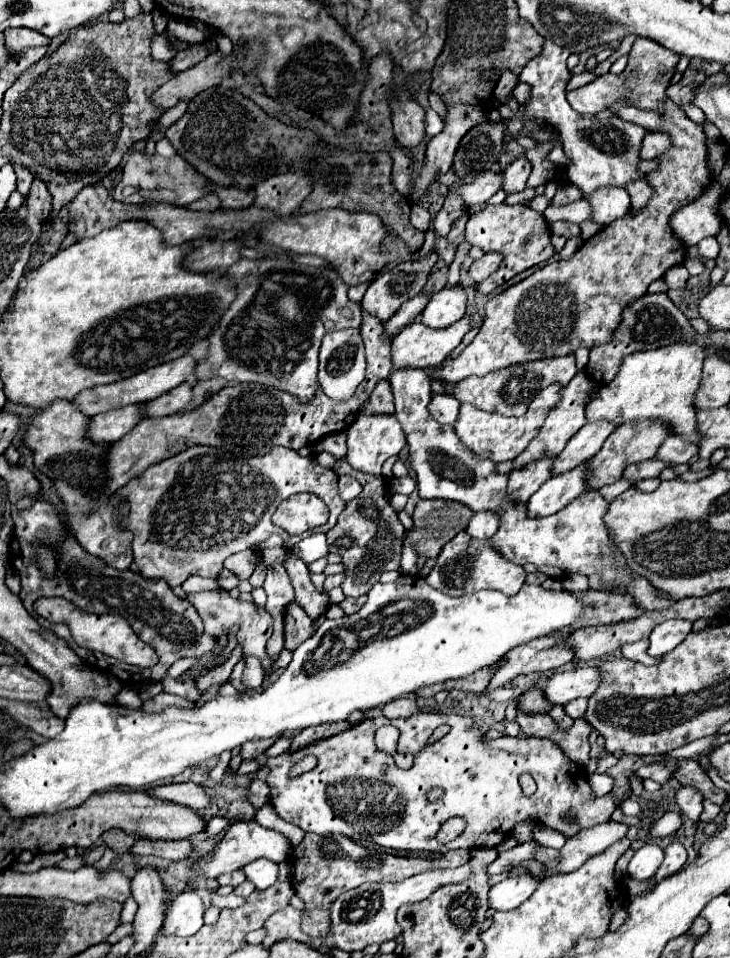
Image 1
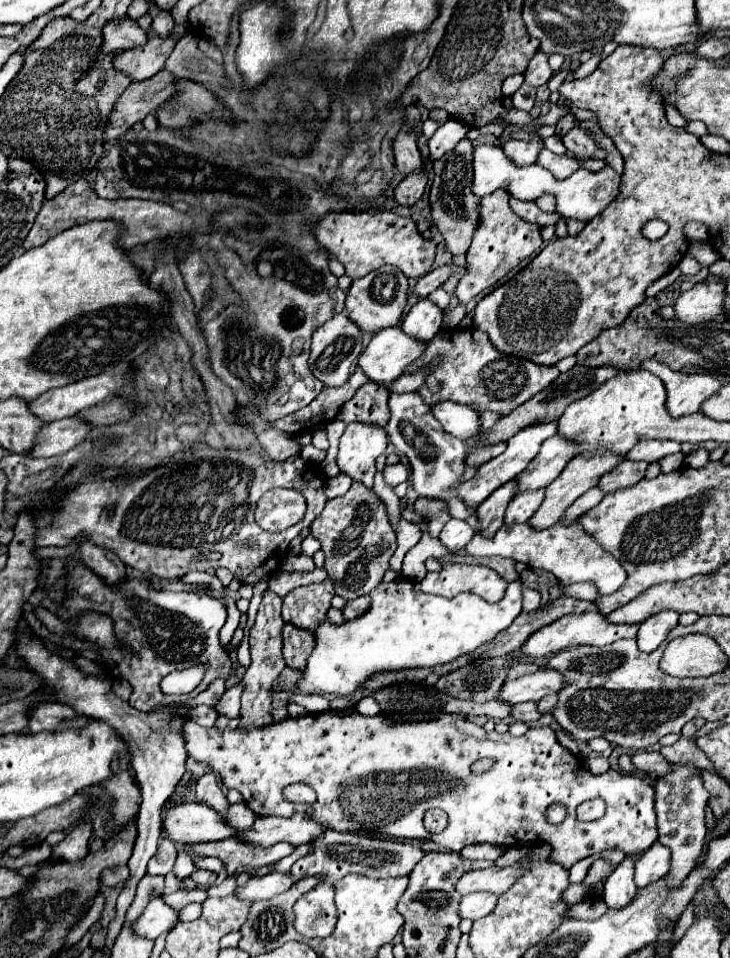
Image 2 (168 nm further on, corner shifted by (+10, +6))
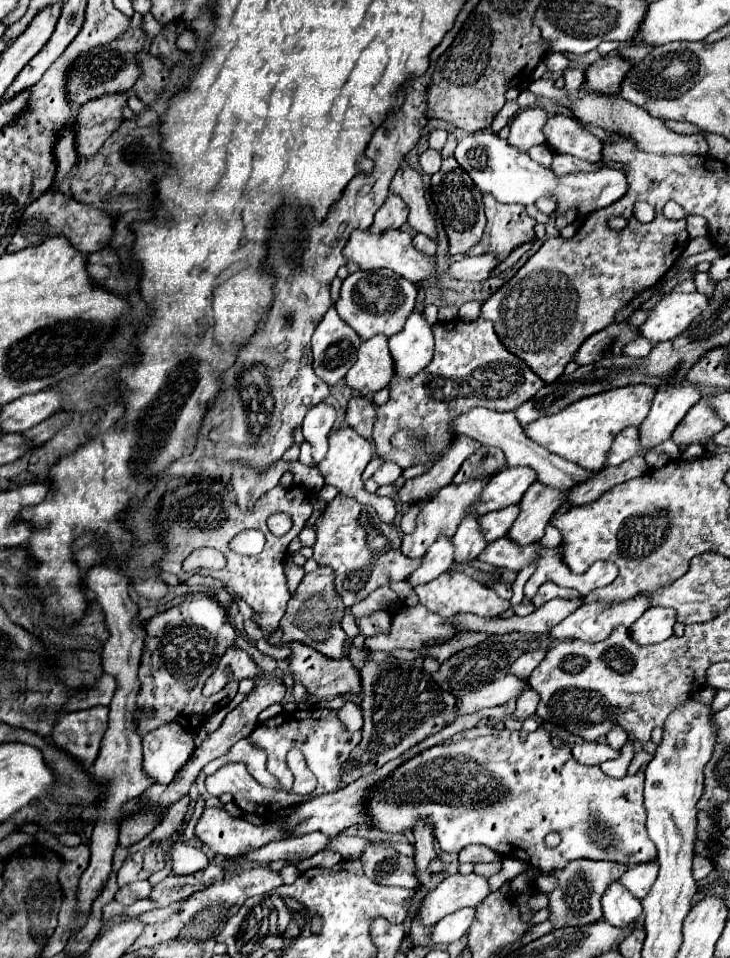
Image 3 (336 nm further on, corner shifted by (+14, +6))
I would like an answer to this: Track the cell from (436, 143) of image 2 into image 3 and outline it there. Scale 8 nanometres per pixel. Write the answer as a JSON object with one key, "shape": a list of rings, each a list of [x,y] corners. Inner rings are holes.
{"shape":[[[426,149],[426,151],[420,155],[420,167],[422,167],[422,171],[428,173],[428,175],[436,173],[436,171],[440,169],[440,163],[442,163],[442,155],[440,155],[440,151],[436,151],[436,149]]]}

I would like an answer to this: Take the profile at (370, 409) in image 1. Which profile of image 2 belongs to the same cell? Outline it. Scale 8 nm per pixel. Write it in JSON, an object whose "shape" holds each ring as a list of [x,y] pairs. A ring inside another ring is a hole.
{"shape":[[[368,381],[356,391],[350,401],[342,405],[342,409],[338,411],[338,419],[342,419],[344,423],[370,423],[386,427],[390,419],[388,397],[390,393],[386,387]]]}

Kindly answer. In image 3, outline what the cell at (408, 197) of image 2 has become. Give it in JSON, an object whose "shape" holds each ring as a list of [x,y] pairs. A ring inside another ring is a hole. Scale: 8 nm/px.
{"shape":[[[388,195],[388,199],[384,201],[384,207],[376,213],[376,219],[372,223],[372,233],[382,233],[390,227],[400,227],[402,223],[406,223],[408,217],[408,205],[398,197],[398,195]]]}

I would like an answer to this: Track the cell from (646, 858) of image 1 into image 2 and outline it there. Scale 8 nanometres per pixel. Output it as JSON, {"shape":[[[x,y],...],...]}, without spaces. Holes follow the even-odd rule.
{"shape":[[[626,857],[616,871],[606,879],[602,901],[608,909],[622,909],[636,897],[638,887],[634,885],[634,857]]]}

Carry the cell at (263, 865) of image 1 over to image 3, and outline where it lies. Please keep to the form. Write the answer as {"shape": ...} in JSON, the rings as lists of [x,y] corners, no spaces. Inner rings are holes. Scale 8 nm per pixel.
{"shape":[[[182,841],[172,843],[172,867],[176,875],[190,875],[210,865],[210,859],[196,847],[184,845]]]}

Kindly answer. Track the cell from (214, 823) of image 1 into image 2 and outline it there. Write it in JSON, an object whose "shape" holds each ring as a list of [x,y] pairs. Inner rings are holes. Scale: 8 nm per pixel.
{"shape":[[[238,803],[238,805],[230,805],[230,809],[224,813],[224,817],[228,819],[228,823],[232,823],[232,827],[246,831],[252,827],[256,815],[254,811],[248,811],[246,803]]]}

